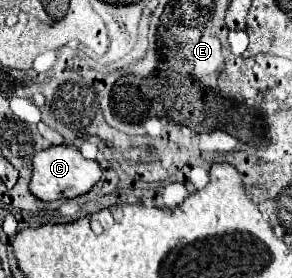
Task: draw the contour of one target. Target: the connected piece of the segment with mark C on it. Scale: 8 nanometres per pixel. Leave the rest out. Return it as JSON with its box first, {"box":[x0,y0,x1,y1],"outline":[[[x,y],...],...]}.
{"box":[29,144,101,202],"outline":[[[61,144],[61,146],[51,146],[47,150],[41,150],[33,156],[33,174],[29,180],[29,192],[43,202],[75,198],[89,192],[99,178],[101,178],[101,168],[97,162],[85,160],[77,148]]]}

